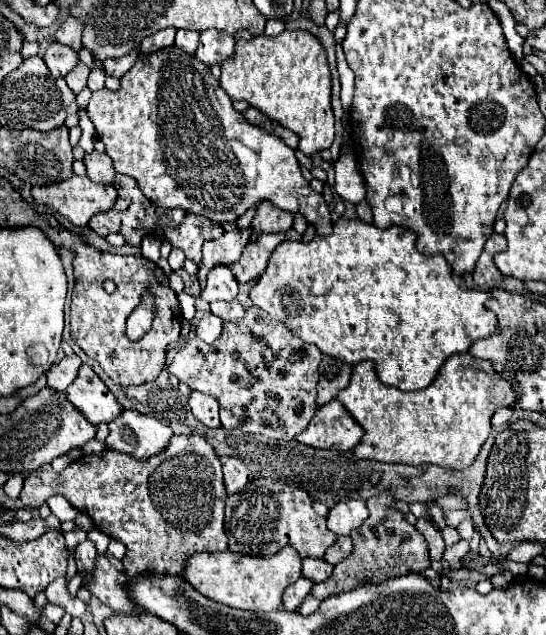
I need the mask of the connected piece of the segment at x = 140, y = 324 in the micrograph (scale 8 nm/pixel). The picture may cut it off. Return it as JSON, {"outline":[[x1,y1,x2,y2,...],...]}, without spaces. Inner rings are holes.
{"outline":[[145,292,145,296,141,296,141,304,127,318,127,336,129,336,129,340,141,340,149,332,149,328,153,324,153,316,155,316,153,294]]}

